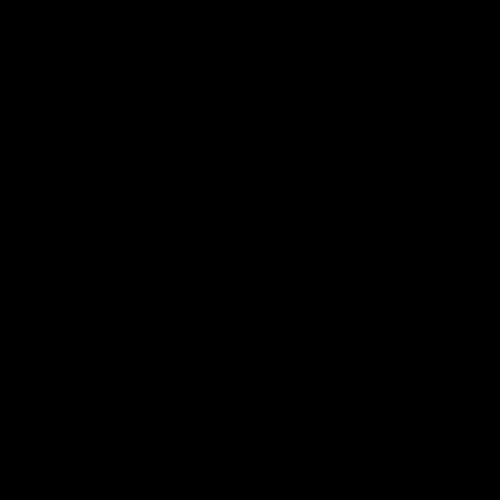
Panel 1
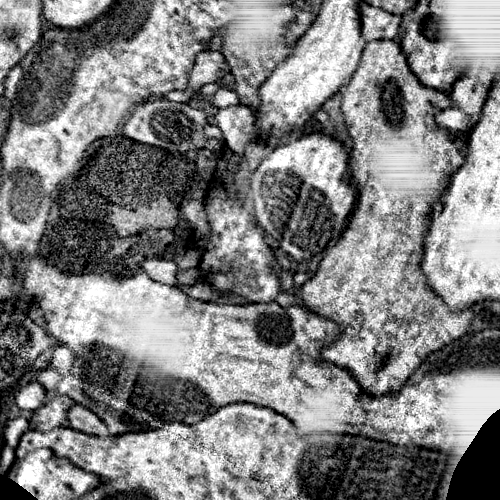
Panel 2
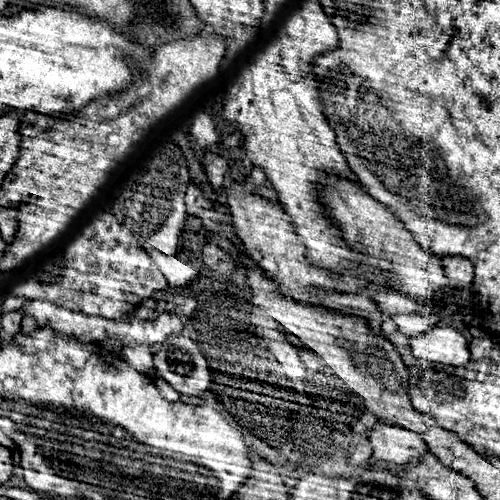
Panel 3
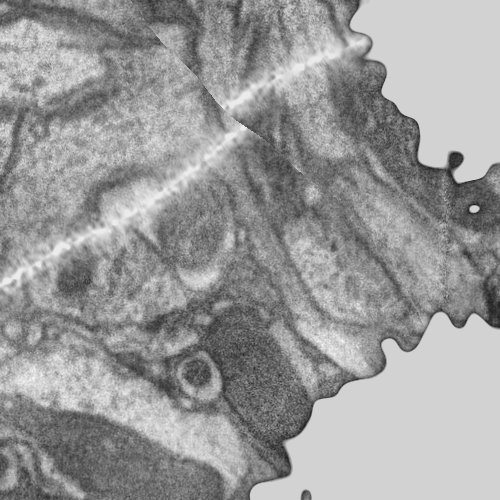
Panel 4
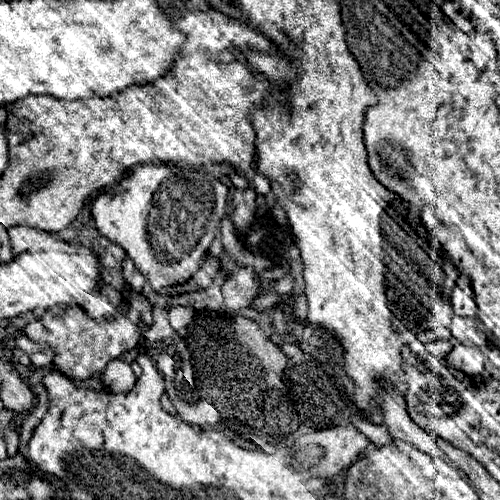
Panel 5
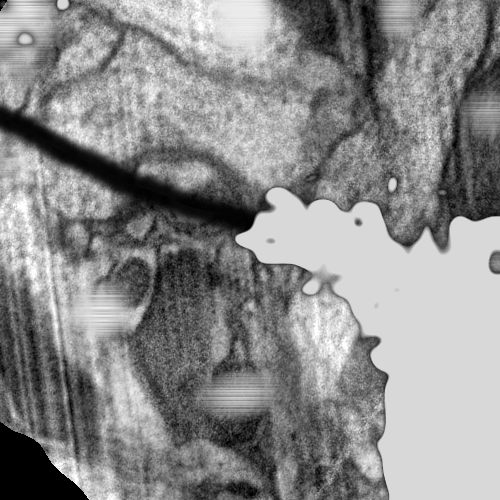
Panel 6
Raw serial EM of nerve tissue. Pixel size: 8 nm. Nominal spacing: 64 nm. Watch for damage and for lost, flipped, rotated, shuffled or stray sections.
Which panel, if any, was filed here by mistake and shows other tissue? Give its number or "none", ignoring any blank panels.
none

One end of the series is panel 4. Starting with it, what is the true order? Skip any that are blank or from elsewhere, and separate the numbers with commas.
4, 3, 6, 5, 2

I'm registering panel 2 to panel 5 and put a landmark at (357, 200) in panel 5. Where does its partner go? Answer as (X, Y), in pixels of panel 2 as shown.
(229, 374)

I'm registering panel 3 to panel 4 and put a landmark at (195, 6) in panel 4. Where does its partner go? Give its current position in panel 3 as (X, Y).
(217, 25)

